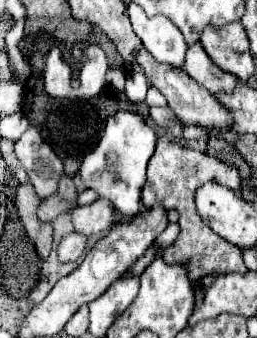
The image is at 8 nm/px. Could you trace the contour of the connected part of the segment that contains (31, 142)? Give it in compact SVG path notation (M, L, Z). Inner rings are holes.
M30 126L16 142L16 156L26 168L28 180L40 198L48 198L58 192L58 180L64 174L62 160L40 138L36 126Z

